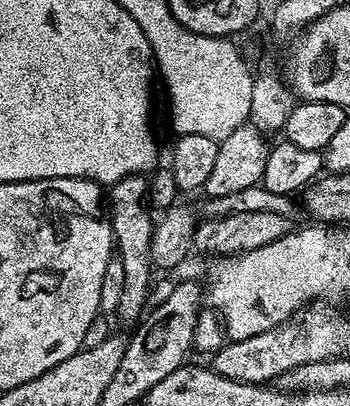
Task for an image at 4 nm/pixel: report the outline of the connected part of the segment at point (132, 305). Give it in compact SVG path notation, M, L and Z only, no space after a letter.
M143 175L127 176L111 185L106 196L106 208L112 221L112 238L115 255L122 262L122 271L126 273L126 286L122 290L122 302L118 302L115 315L124 320L136 322L145 315L144 303L148 300L148 287L152 284L154 265L151 258L151 238L154 216L148 213L148 184Z

